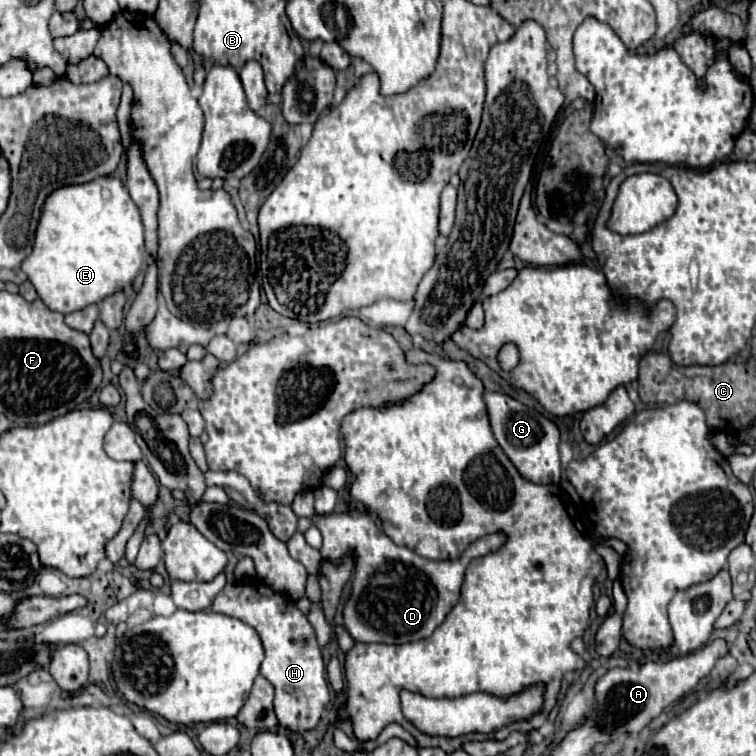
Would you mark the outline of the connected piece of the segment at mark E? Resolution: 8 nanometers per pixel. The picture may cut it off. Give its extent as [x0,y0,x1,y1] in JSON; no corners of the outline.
[21,176,145,314]

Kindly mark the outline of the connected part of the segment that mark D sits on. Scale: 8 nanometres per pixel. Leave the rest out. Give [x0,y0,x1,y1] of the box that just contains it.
[311,511,505,644]

